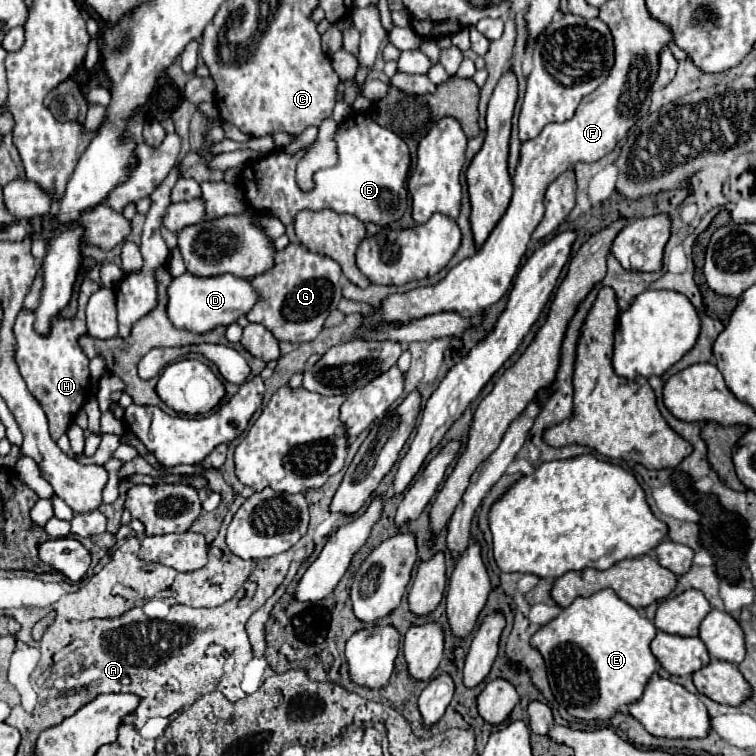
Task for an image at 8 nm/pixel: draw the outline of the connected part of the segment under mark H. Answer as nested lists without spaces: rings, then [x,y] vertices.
[[[83,280],[79,290],[79,312],[75,318],[57,318],[53,320],[53,328],[49,328],[49,336],[37,336],[33,332],[33,310],[23,308],[17,314],[13,334],[15,334],[15,362],[19,366],[19,372],[29,388],[29,392],[37,398],[37,402],[43,406],[47,420],[49,420],[49,432],[53,440],[59,440],[67,432],[69,420],[75,418],[77,410],[83,406],[83,402],[89,396],[89,358],[83,354],[83,350],[77,344],[77,338],[87,332],[85,328],[85,304],[89,296],[99,286],[91,280]]]

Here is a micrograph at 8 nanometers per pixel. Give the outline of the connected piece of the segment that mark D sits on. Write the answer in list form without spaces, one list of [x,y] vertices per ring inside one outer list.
[[[185,272],[171,280],[167,288],[167,296],[169,296],[169,304],[167,304],[169,320],[177,328],[185,328],[195,334],[203,334],[215,326],[233,324],[239,316],[245,316],[257,302],[257,294],[251,288],[251,284],[243,278],[235,278],[233,274],[203,278],[203,276],[193,276],[191,272]]]

